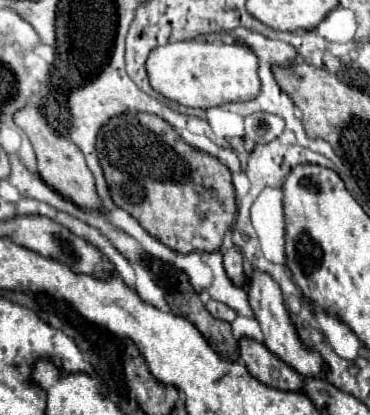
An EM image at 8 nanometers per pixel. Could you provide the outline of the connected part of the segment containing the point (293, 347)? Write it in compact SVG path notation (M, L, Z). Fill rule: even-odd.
M253 273L249 275L249 285L247 285L247 295L249 295L249 303L253 307L253 313L255 313L255 319L259 321L261 325L261 331L263 331L263 343L265 347L277 355L283 363L287 363L291 369L295 369L301 377L323 377L327 373L327 363L323 361L323 357L305 347L303 341L299 339L297 335L297 329L289 317L289 311L285 309L285 303L283 303L283 297L281 297L281 289L279 285L273 281L273 277L269 277L267 273Z

